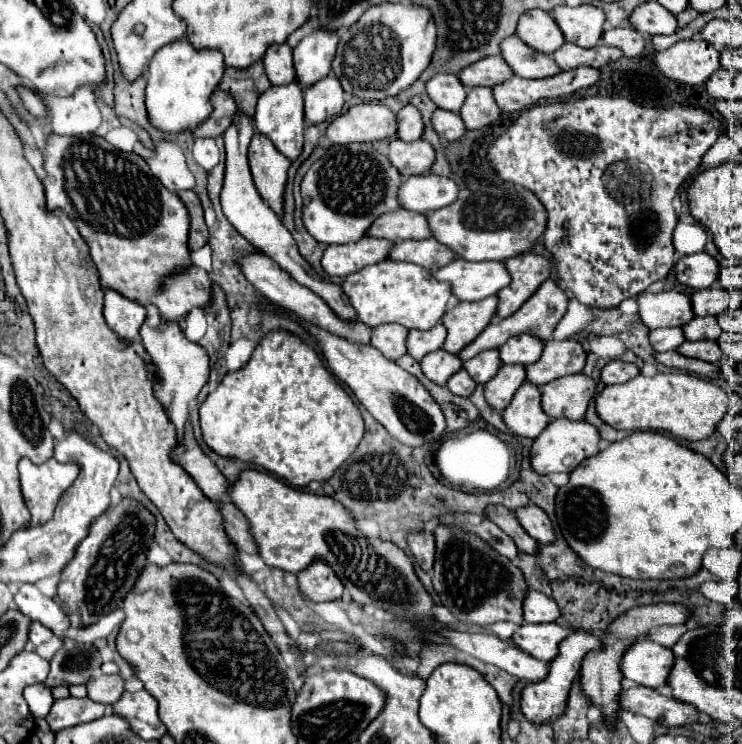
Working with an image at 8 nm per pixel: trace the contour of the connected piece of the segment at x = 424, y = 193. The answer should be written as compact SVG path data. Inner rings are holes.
M426 172L420 176L408 176L400 186L398 198L402 208L428 214L452 204L458 198L458 192L460 188L452 178Z

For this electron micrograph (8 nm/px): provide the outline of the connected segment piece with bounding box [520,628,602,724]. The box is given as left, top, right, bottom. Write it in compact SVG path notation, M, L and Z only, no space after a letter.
M578 628L570 636L566 636L558 646L556 658L550 660L550 664L548 664L548 676L540 682L526 684L520 692L520 710L526 716L526 720L532 720L534 724L544 724L548 720L556 720L556 716L562 716L564 708L568 704L568 688L572 688L574 678L580 674L584 656L588 652L600 650L600 648L602 648L602 638L588 630Z

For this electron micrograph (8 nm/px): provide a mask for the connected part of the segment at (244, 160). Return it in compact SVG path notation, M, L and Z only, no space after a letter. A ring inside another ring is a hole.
M236 110L236 116L234 116L230 128L224 132L226 178L224 178L224 188L222 188L222 194L220 194L224 216L228 218L228 222L234 224L234 228L254 248L258 248L260 252L268 254L268 258L272 258L276 264L280 264L280 268L286 270L294 280L298 280L302 286L306 286L312 292L316 292L334 310L334 314L338 314L340 318L346 318L346 320L354 320L356 318L356 310L352 308L352 304L348 304L348 296L344 296L344 292L340 292L338 284L322 280L312 270L312 266L298 252L298 246L296 246L292 234L284 228L280 218L272 212L272 208L256 192L256 186L254 186L254 180L252 180L252 174L250 174L250 166L248 166L248 156L246 156L252 136L254 136L254 120L252 120L252 116L244 116L244 112Z

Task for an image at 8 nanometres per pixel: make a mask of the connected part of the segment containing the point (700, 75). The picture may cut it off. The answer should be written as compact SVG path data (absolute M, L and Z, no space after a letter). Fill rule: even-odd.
M682 40L682 42L676 42L672 48L658 52L654 56L654 62L660 68L660 72L664 72L668 78L698 86L698 84L706 84L708 76L712 76L712 72L720 68L720 52L706 40Z

